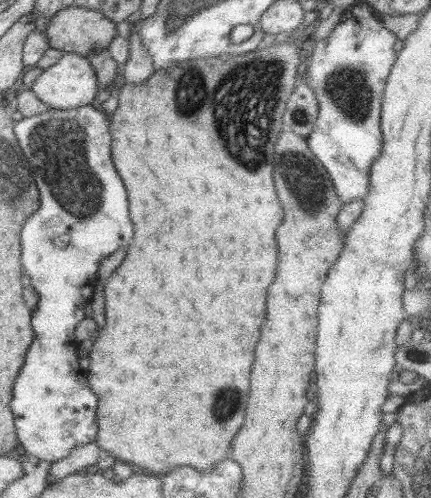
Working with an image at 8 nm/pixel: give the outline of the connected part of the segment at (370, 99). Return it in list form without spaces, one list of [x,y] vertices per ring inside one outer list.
[[[363,7],[358,11],[349,10],[347,13],[344,13],[338,24],[332,30],[330,35],[324,39],[312,39],[306,47],[306,56],[307,56],[307,73],[305,76],[305,81],[308,85],[312,87],[314,94],[316,95],[319,111],[318,116],[310,132],[309,136],[306,136],[306,142],[310,138],[310,150],[314,153],[314,156],[325,166],[325,169],[328,171],[330,181],[333,182],[333,187],[336,189],[337,195],[340,197],[341,203],[343,206],[350,201],[360,199],[362,202],[367,195],[369,186],[370,186],[370,177],[369,172],[371,169],[371,164],[380,156],[382,147],[383,147],[383,134],[381,131],[381,106],[382,106],[382,97],[385,91],[386,81],[390,71],[392,70],[393,64],[397,59],[397,51],[394,50],[394,45],[396,44],[396,35],[390,32],[380,20],[381,14],[375,12],[373,8]]]

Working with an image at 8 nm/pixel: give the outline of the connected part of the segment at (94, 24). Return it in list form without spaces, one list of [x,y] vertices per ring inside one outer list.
[[[69,6],[59,10],[47,24],[45,35],[48,37],[48,45],[51,48],[64,53],[78,53],[86,57],[93,66],[100,87],[110,86],[112,82],[120,84],[116,74],[118,64],[110,56],[107,48],[112,43],[112,39],[118,36],[116,23],[106,18],[100,11],[87,9],[86,7]]]

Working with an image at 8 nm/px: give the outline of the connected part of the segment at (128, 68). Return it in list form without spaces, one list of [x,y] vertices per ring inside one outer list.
[[[135,29],[132,30],[129,36],[129,57],[124,63],[124,74],[125,77],[123,83],[132,83],[139,85],[144,82],[154,71],[154,63],[150,53],[146,51],[146,48],[142,46],[140,33]]]

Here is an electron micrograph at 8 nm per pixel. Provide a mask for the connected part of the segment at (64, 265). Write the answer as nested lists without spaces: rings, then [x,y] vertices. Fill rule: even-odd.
[[[92,104],[73,107],[68,110],[49,109],[42,114],[24,117],[20,121],[15,121],[13,131],[16,140],[19,142],[19,147],[22,152],[24,152],[24,156],[26,156],[26,160],[30,162],[30,166],[32,166],[34,182],[40,194],[40,208],[34,211],[34,214],[26,220],[26,224],[24,224],[24,228],[22,228],[22,266],[24,266],[24,272],[28,274],[28,278],[30,278],[32,288],[38,293],[39,300],[38,306],[36,306],[34,314],[32,314],[34,340],[28,347],[26,362],[24,362],[20,374],[18,374],[18,384],[14,386],[14,394],[12,394],[12,404],[10,404],[10,406],[12,406],[12,412],[14,412],[19,451],[26,452],[30,456],[42,458],[51,463],[55,460],[62,460],[62,458],[68,456],[74,446],[88,444],[96,440],[99,427],[96,420],[98,397],[94,392],[90,392],[91,389],[88,388],[85,371],[82,370],[80,363],[78,363],[78,347],[80,342],[75,337],[75,328],[76,325],[80,324],[82,320],[86,318],[84,308],[90,305],[93,300],[94,287],[97,284],[98,274],[100,272],[100,262],[102,262],[104,258],[108,258],[112,252],[120,250],[122,246],[128,246],[128,244],[132,242],[134,228],[132,228],[132,220],[130,220],[130,216],[128,216],[126,188],[124,188],[122,178],[118,176],[118,172],[116,172],[116,168],[114,168],[114,164],[112,164],[112,158],[110,158],[110,142],[112,142],[112,140],[110,140],[109,119],[104,114],[104,110],[95,108]]]

